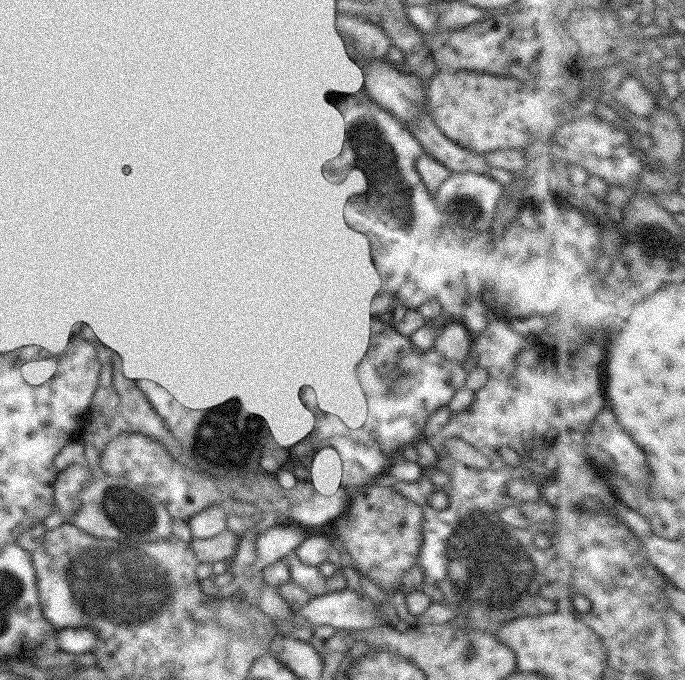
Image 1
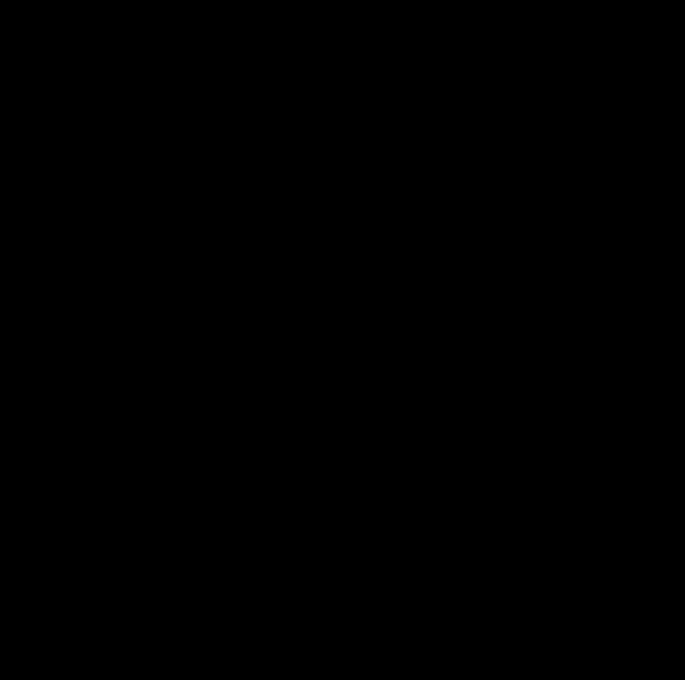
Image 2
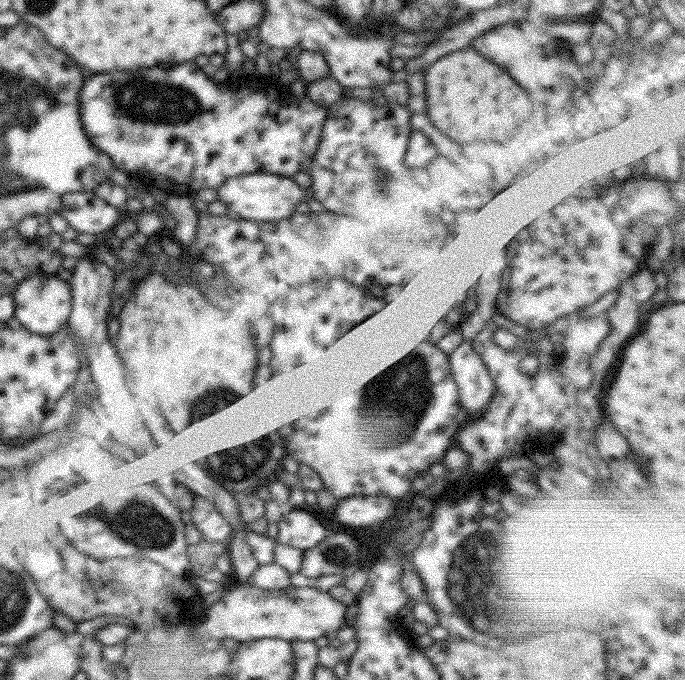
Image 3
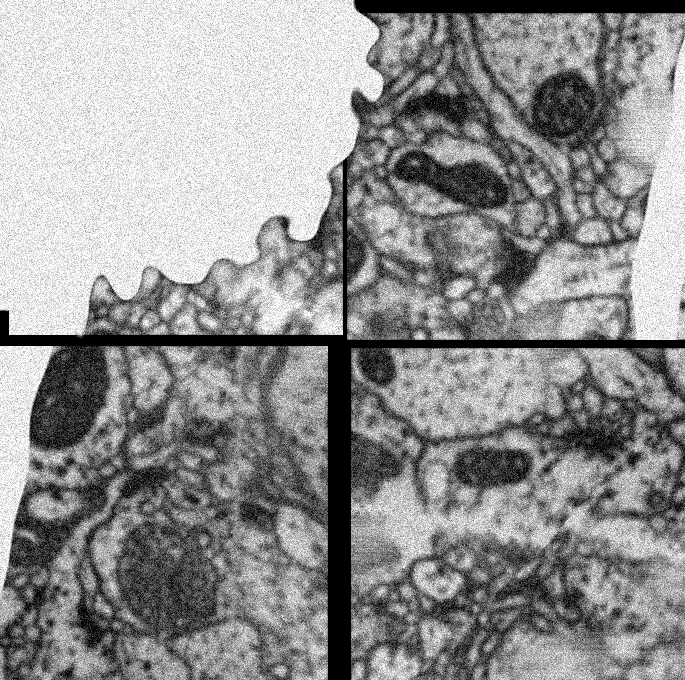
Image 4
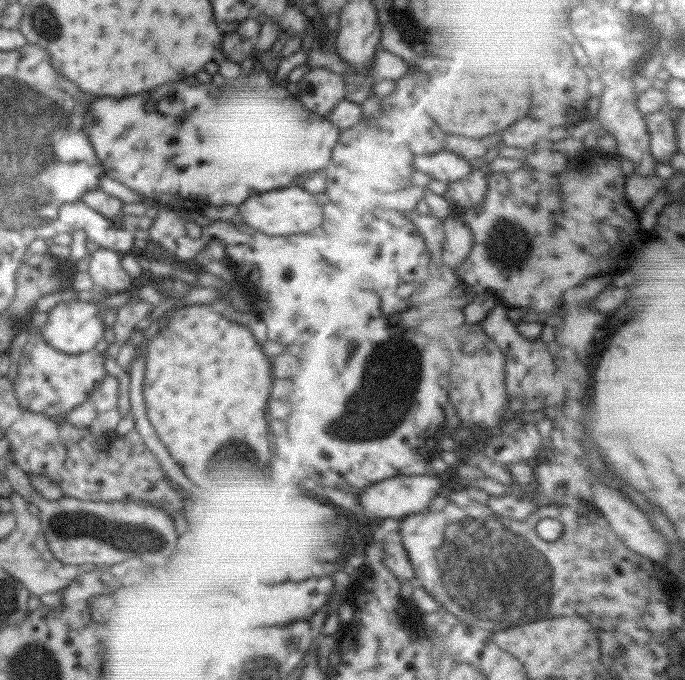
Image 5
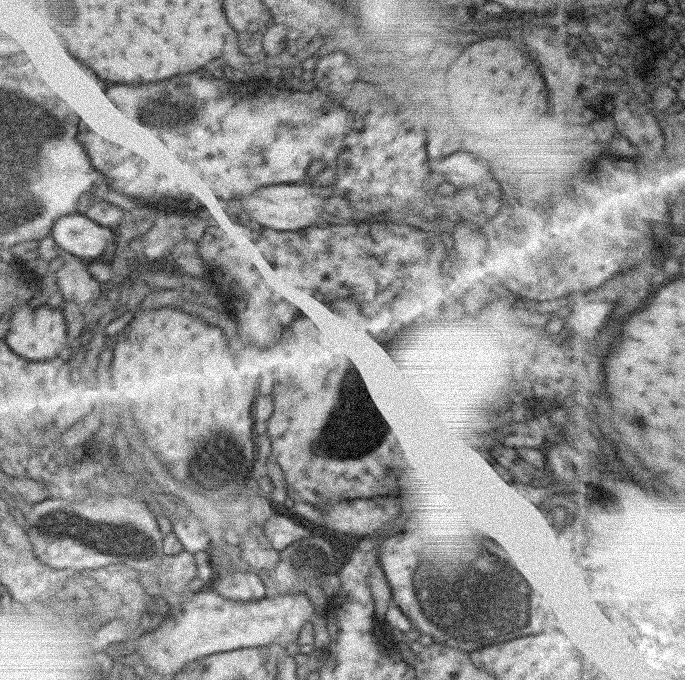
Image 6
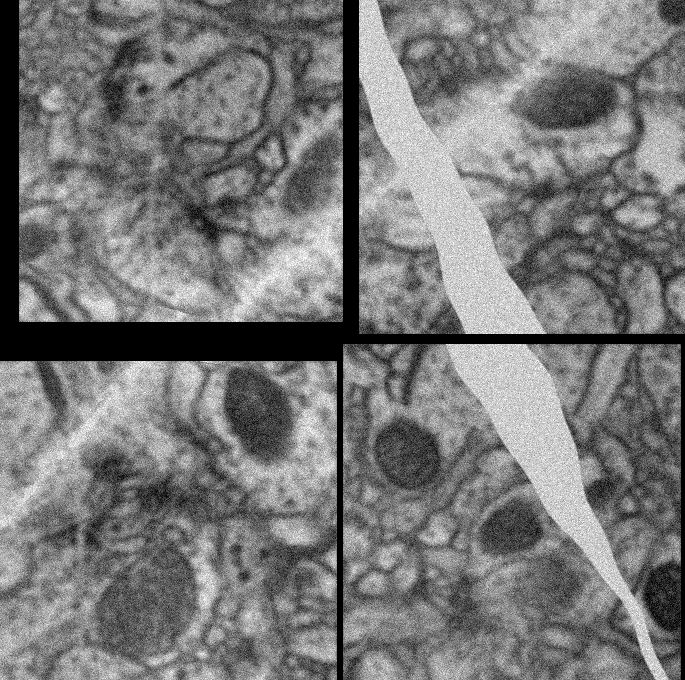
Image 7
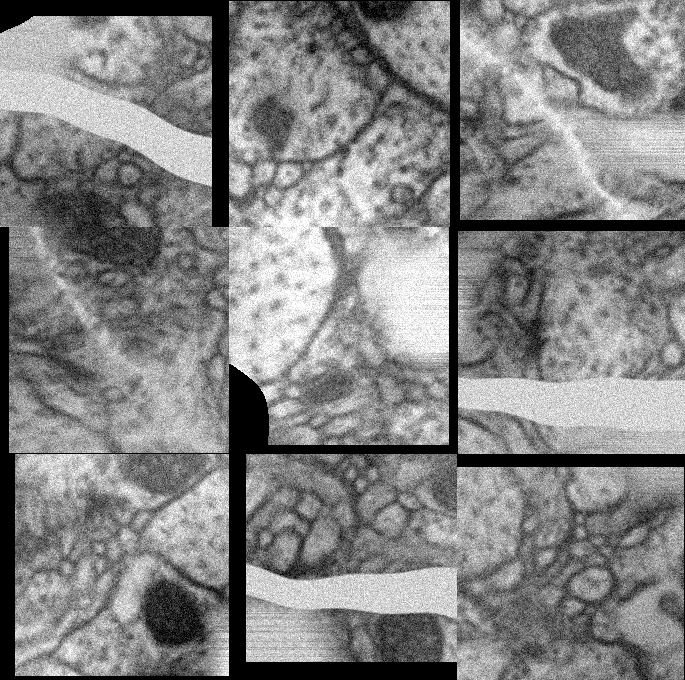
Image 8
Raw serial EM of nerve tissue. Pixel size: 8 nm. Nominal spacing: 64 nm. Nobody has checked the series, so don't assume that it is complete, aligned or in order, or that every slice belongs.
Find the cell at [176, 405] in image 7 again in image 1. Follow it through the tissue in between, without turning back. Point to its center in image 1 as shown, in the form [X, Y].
[453, 342]

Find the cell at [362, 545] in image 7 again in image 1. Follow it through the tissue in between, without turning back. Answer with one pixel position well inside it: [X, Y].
[280, 541]

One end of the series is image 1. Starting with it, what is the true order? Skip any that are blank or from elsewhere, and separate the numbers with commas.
1, 8, 7, 3, 4, 6, 5

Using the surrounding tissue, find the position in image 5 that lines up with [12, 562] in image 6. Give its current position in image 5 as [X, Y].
[29, 559]

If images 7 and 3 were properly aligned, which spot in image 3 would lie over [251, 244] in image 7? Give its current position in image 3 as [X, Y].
[446, 221]

